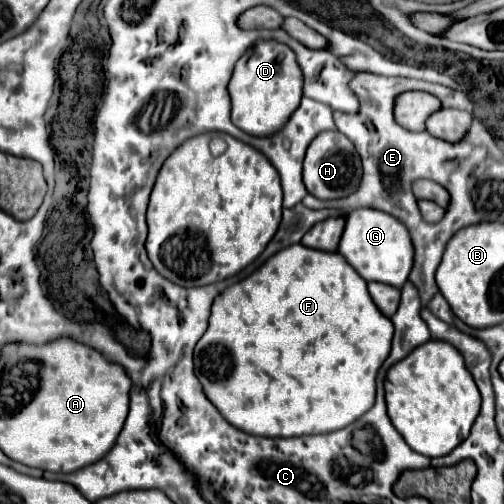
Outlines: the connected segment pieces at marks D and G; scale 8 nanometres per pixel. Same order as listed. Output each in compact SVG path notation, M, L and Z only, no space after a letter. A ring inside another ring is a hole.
M256 40L256 44L236 62L230 84L232 122L254 136L270 136L278 132L302 98L302 70L290 46L276 40Z
M358 208L346 214L346 224L342 232L342 240L338 244L338 252L346 258L346 262L366 280L366 282L384 282L396 288L408 280L412 262L414 262L414 248L406 226L394 216L374 210L374 208Z

